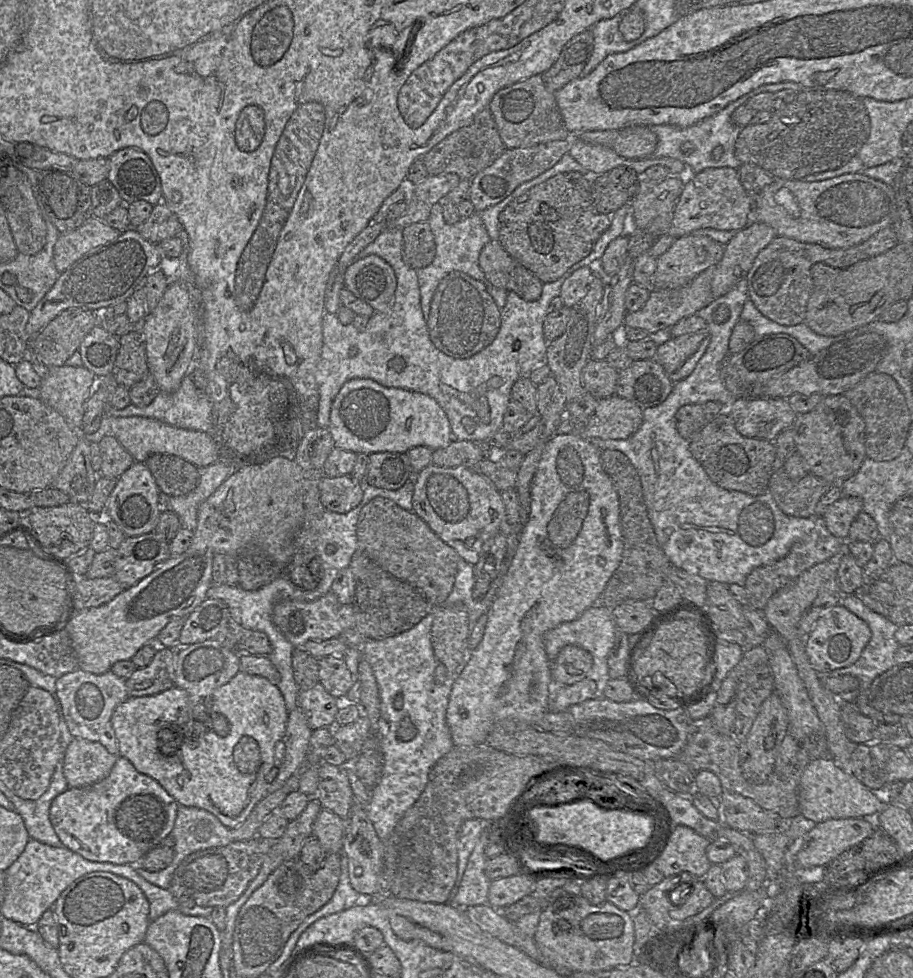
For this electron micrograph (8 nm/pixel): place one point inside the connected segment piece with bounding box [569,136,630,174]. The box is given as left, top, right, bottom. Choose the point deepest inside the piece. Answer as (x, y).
(598, 159)

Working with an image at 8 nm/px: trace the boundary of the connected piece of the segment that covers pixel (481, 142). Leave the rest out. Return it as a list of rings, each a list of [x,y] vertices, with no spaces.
[[[488,108],[480,111],[472,122],[449,134],[423,157],[429,175],[454,173],[463,180],[471,180],[477,173],[491,165],[506,150],[496,123]]]

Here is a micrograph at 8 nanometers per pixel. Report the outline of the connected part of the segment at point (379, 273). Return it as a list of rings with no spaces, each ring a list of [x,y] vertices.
[[[377,255],[353,261],[344,272],[344,288],[369,304],[374,312],[383,312],[392,302],[397,287],[393,268]]]

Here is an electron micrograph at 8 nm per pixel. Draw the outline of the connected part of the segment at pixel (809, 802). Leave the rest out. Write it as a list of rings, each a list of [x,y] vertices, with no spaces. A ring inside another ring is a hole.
[[[831,757],[811,759],[798,782],[800,814],[816,824],[838,818],[863,818],[877,816],[885,807],[883,796],[873,792],[852,774],[847,774]]]

